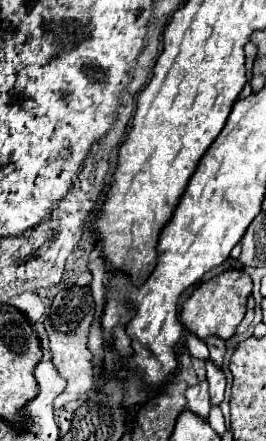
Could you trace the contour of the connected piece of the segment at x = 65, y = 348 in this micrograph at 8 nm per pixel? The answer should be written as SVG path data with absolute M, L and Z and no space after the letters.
M74 284L56 294L56 298L50 306L50 314L44 320L48 340L50 340L50 350L54 356L52 362L58 368L58 374L68 382L66 390L54 400L56 408L64 406L70 400L80 398L92 386L92 354L88 350L88 332L90 332L90 324L94 320L94 308L96 308L96 304L92 300L90 288Z

